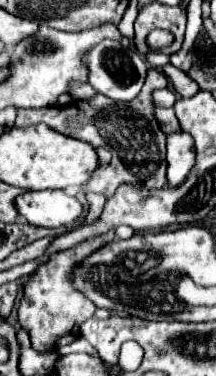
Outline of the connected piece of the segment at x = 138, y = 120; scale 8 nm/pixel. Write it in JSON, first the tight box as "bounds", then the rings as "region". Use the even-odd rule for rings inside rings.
{"bounds":[16,69,168,199],"region":[[[148,69],[146,83],[140,95],[130,103],[110,101],[104,95],[96,95],[86,101],[76,101],[70,107],[42,107],[42,109],[20,109],[16,117],[16,127],[48,123],[58,133],[88,141],[94,147],[106,147],[112,153],[112,161],[106,169],[100,169],[92,181],[88,181],[86,191],[94,191],[110,199],[116,193],[118,185],[134,185],[148,189],[162,189],[166,185],[166,135],[154,119],[152,93],[156,89],[166,89],[168,79],[160,69]]]}

